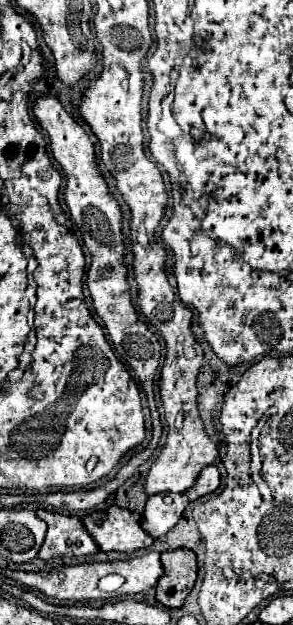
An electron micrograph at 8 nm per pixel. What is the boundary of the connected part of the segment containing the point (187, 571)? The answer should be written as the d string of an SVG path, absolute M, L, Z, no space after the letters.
M189 548L165 550L161 554L163 576L157 582L157 600L167 608L179 608L195 586L197 560Z

